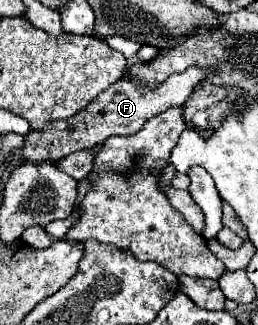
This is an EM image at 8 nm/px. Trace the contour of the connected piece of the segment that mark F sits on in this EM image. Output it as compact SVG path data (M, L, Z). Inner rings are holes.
M190 66L188 70L180 74L168 76L160 86L156 88L140 88L128 78L120 78L114 82L108 90L104 90L100 96L96 96L84 110L74 114L68 120L56 120L48 122L42 130L32 130L24 138L22 148L22 160L32 162L44 162L46 158L52 162L58 162L64 158L64 154L72 154L76 150L86 150L94 146L102 146L106 138L110 136L130 136L136 134L146 120L150 120L156 114L166 112L168 108L182 106L188 96L192 94L194 86L200 84L204 78L208 78L216 68L202 68L202 66Z

